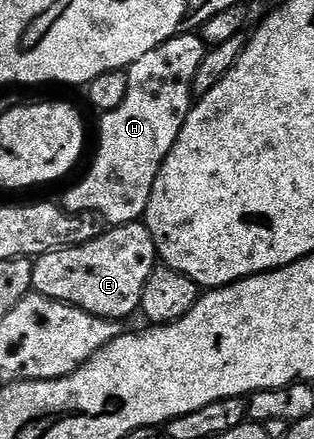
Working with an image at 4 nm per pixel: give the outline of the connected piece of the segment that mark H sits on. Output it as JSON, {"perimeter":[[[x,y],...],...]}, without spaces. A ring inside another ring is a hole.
{"perimeter":[[[197,32],[181,33],[168,39],[160,47],[148,51],[148,55],[140,55],[140,59],[136,59],[136,63],[132,63],[125,70],[128,95],[124,95],[124,103],[120,103],[116,111],[101,114],[102,122],[98,125],[98,154],[95,155],[94,166],[87,171],[86,178],[67,191],[64,205],[69,212],[92,213],[107,222],[110,220],[111,226],[129,225],[131,221],[137,221],[145,214],[152,187],[156,183],[156,175],[160,175],[164,159],[168,159],[176,139],[180,139],[180,131],[196,100],[196,71],[206,58],[207,52],[208,46]]]}

